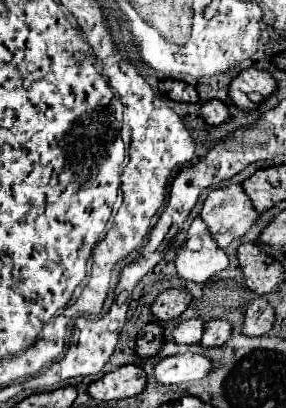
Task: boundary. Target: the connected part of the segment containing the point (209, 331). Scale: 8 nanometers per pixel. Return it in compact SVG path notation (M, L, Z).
M209 320L205 324L205 332L201 338L203 348L213 348L213 346L223 346L231 338L233 326L227 320Z

